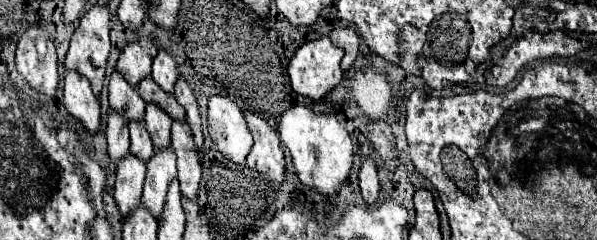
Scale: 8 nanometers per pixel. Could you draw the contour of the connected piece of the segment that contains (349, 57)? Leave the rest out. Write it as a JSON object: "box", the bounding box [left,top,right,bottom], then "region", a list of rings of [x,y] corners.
{"box":[329,27,359,71],"region":[[[335,27],[331,33],[329,33],[331,41],[341,47],[345,51],[345,57],[341,61],[341,69],[347,71],[351,67],[351,63],[355,61],[357,53],[359,53],[359,39],[357,39],[357,33],[355,29],[351,27]]]}

